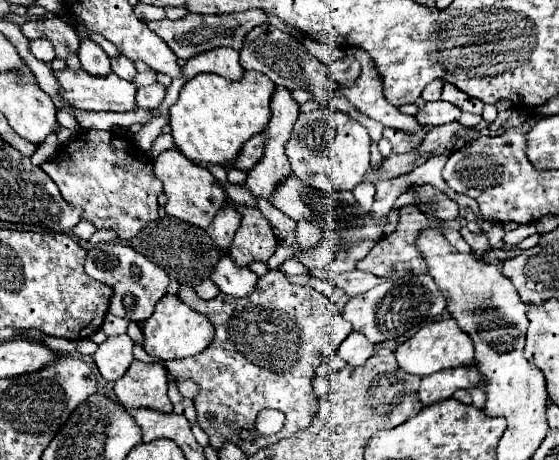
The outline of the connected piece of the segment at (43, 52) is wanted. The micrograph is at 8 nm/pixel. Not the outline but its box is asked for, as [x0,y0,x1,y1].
[30,40,54,64]

